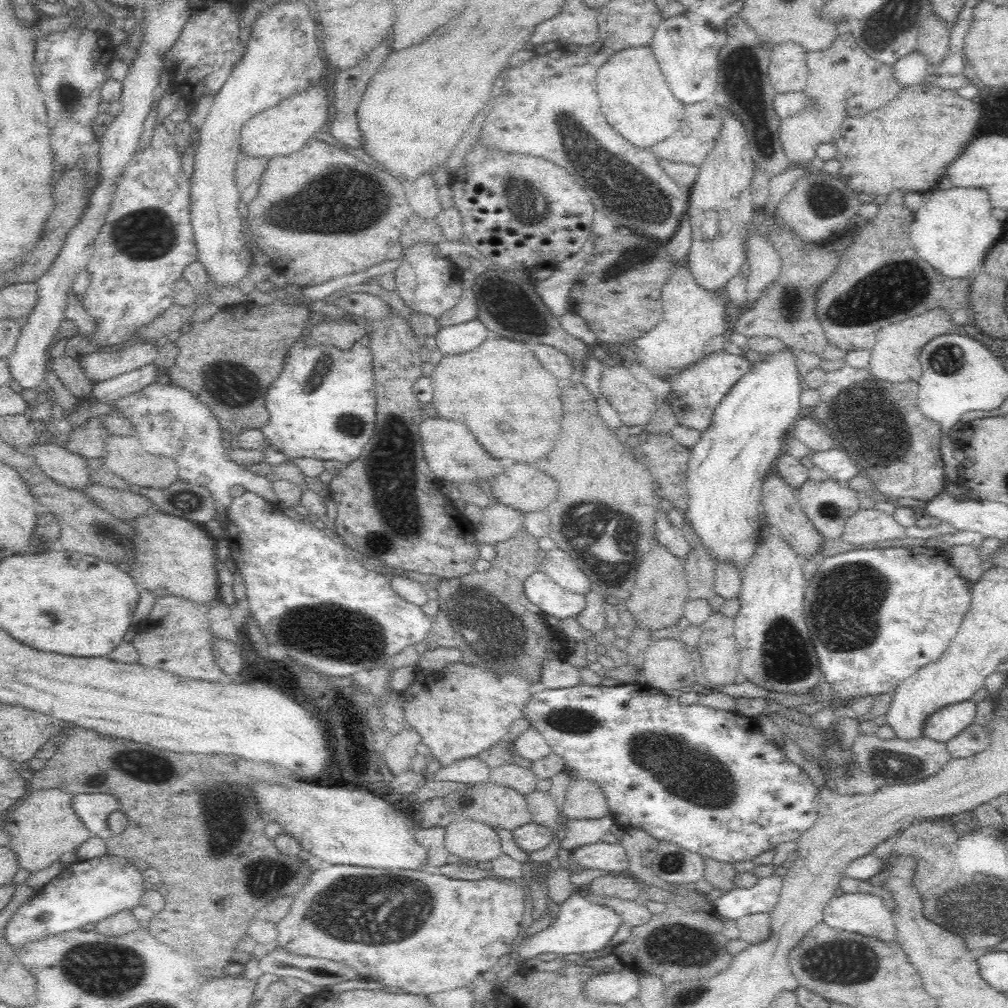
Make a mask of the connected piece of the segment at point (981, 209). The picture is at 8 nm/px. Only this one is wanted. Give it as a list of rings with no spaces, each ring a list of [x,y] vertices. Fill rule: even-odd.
[[[952,187],[945,191],[938,190],[936,194],[932,194],[930,202],[926,202],[914,213],[915,220],[911,225],[910,242],[914,245],[915,254],[920,259],[924,259],[938,274],[944,274],[946,278],[968,278],[969,281],[981,267],[995,241],[1007,233],[1006,226],[990,216],[990,210],[992,210],[990,199],[982,188]]]

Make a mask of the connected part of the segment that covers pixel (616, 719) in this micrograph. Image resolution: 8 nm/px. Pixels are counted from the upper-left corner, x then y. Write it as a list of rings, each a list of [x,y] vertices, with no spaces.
[[[579,682],[570,688],[545,689],[544,692],[534,694],[526,704],[525,716],[530,719],[532,728],[540,731],[546,739],[552,753],[557,753],[564,762],[564,771],[569,772],[572,779],[586,779],[594,781],[602,794],[606,797],[608,812],[614,817],[615,830],[620,832],[630,829],[640,829],[650,833],[660,844],[672,843],[689,852],[699,854],[702,858],[708,857],[718,862],[739,863],[756,858],[762,852],[776,849],[780,844],[798,842],[802,833],[810,828],[819,811],[819,788],[814,781],[797,764],[794,764],[783,752],[779,742],[770,740],[762,732],[757,719],[735,712],[714,710],[708,706],[692,704],[684,706],[678,698],[672,698],[665,692],[654,691],[646,683],[618,684],[618,686],[588,685]]]

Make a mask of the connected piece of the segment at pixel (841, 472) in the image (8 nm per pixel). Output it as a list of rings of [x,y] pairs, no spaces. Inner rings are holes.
[[[838,445],[828,450],[811,452],[809,456],[818,468],[824,470],[827,478],[837,480],[841,485],[847,485],[848,480],[860,474],[853,458],[846,456]]]

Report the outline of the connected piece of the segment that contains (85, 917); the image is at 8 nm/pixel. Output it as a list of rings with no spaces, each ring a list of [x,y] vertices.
[[[104,854],[90,860],[77,860],[54,876],[48,884],[36,891],[6,923],[4,928],[4,939],[11,947],[24,946],[28,943],[35,943],[45,938],[60,935],[63,932],[73,931],[76,929],[86,929],[93,927],[102,919],[108,918],[117,912],[131,910],[139,905],[140,896],[148,886],[144,878],[140,875],[141,868],[128,863],[124,857],[111,856]]]

